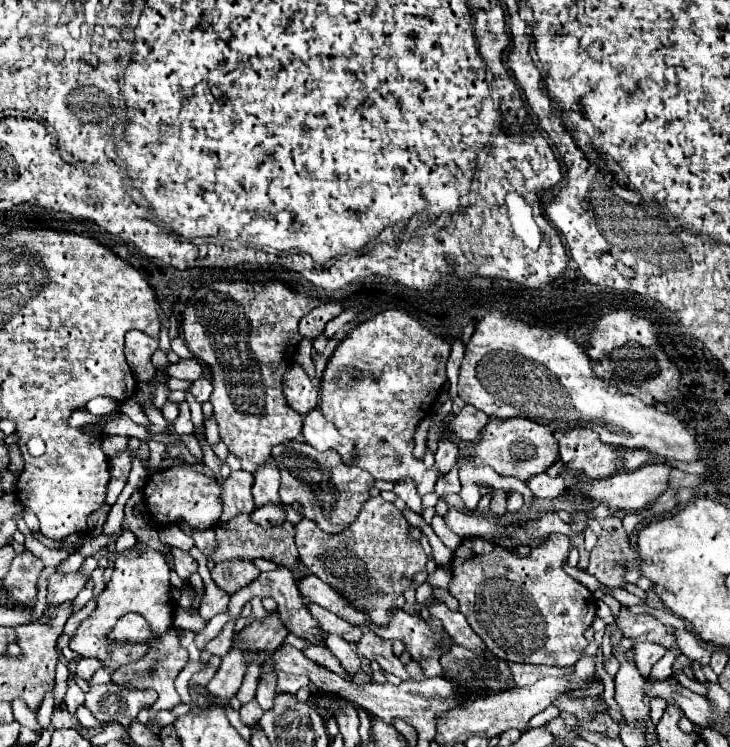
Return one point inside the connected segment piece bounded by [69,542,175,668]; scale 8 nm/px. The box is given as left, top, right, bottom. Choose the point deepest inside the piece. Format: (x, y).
(140, 585)

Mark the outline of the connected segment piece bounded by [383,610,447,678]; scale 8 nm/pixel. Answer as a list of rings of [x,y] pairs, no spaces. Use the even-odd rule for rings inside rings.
[[[395,610],[395,616],[383,636],[389,640],[405,642],[405,648],[411,652],[413,660],[417,660],[421,664],[425,676],[433,678],[433,676],[441,676],[439,656],[443,652],[437,652],[435,644],[445,634],[447,632],[443,632],[443,630],[431,632],[429,626],[425,624],[425,620],[415,618],[411,614],[407,614],[405,610]]]

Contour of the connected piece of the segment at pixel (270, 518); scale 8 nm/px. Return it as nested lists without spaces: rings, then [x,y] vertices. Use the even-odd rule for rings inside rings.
[[[271,504],[257,506],[249,516],[255,524],[263,524],[263,528],[269,528],[271,524],[279,524],[279,520],[285,520],[285,512]]]

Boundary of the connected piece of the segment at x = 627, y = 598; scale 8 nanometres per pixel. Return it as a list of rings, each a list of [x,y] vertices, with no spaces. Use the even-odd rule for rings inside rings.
[[[604,585],[600,586],[601,591],[606,595],[611,595],[616,598],[621,605],[633,606],[633,605],[646,605],[644,599],[635,596],[634,594],[620,588],[610,589]]]

